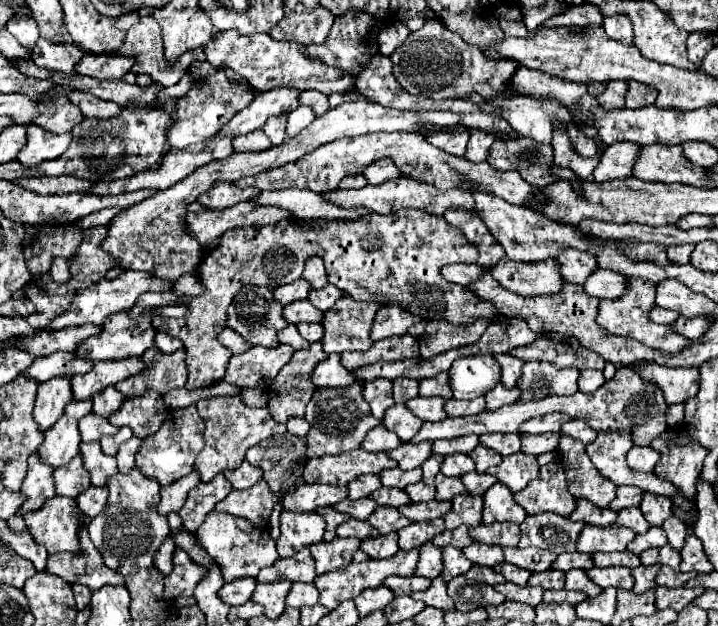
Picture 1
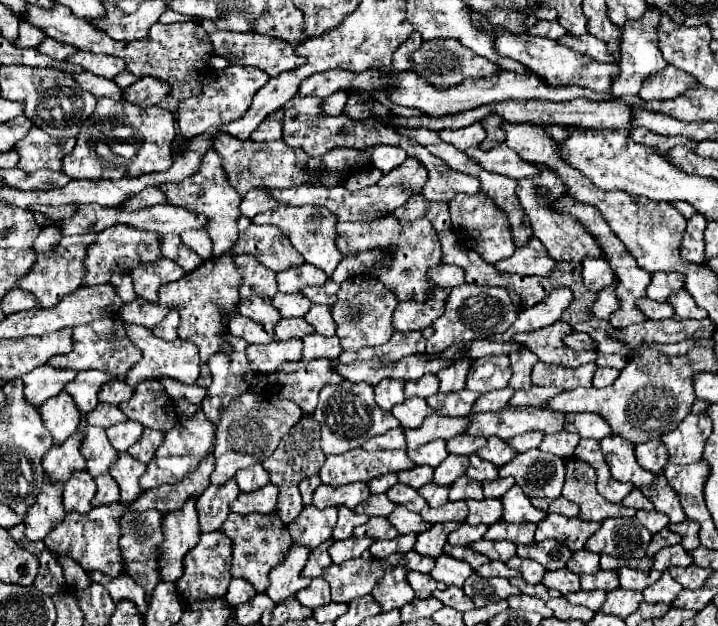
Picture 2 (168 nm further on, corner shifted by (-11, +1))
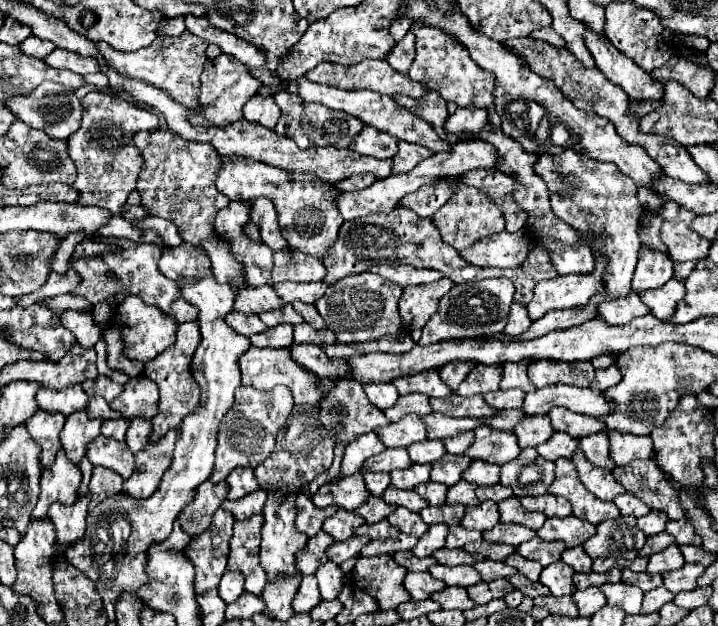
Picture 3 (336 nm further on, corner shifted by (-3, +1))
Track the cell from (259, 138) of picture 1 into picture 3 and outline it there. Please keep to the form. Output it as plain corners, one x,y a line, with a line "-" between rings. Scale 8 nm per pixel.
254,94
244,104
244,118
260,122
266,128
274,128
280,118
280,108
276,106
274,98
264,98
264,94

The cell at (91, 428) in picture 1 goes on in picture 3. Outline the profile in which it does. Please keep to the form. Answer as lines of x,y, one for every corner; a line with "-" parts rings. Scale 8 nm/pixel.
90,398
90,402
88,402
88,416
90,418
110,420
110,418
118,418
120,412
112,410
104,398

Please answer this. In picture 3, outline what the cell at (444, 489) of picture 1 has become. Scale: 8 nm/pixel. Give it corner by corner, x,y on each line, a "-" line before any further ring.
460,480
460,482
456,482
456,486
450,486
450,488
448,488
448,500
446,500
446,504
478,506
480,500
476,498
474,490
476,490
476,484
466,482
466,480

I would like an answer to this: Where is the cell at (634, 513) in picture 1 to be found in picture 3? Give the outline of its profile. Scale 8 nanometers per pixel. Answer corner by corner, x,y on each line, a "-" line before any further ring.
650,510
650,514
638,518
638,528
646,534
646,536
654,536
658,532
664,530
668,516
662,510

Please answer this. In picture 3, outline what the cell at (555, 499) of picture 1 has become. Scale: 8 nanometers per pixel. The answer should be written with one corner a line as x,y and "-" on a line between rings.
542,494
542,496
524,496
522,500
522,506
530,512
544,512
548,518
552,516
558,516
558,518
564,518
564,516
570,516
572,510
568,506
568,502
560,496
552,496
552,494

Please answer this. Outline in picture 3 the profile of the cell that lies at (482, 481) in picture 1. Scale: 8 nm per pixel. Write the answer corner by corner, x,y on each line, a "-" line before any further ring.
496,484
496,486
478,486
476,488
476,496
478,500
494,500
494,502
502,502
506,498
512,496
512,488
508,486
502,486
502,484

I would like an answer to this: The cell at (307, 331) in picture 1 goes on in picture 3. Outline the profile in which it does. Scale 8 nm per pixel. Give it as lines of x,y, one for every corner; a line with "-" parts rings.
294,302
292,304
294,306
294,310
298,312
298,314
302,314
302,318
308,322
308,324
312,324
316,330
320,330
320,328
324,328
324,320
320,318
320,314
318,314
318,310
314,308
314,304
304,304
304,302

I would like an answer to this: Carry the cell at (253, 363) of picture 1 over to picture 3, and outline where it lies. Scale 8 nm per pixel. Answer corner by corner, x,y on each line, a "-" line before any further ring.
280,324
280,326
268,328
266,332
252,334
250,342
252,342
252,346
258,346
258,348
264,348
264,346
286,348
286,346
290,346
294,342
294,338
292,338
292,326

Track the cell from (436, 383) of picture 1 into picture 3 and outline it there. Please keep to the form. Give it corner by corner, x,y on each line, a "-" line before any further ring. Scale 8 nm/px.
456,360
456,362
448,362
444,366
438,368
440,378
452,388
456,390
458,384
468,376
468,372
476,366
476,362
466,362
466,360

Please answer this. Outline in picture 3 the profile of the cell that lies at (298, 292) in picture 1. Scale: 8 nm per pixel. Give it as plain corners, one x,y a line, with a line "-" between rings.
280,250
274,252
274,270
272,282
318,282
326,274
326,266
322,258
308,258
308,254
300,254
300,250

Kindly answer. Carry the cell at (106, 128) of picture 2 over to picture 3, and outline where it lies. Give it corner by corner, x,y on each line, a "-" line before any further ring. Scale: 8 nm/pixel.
90,92
80,102
82,102
82,126
80,126
78,132
74,132
68,138
68,154
78,168
78,178
72,184
72,186
76,186
76,190
80,190
80,202
76,202
76,204
104,206
106,210
112,210
112,214
114,214
112,222
108,222
108,226
102,226
98,230
100,236
116,236
116,238
126,238
126,240
132,240
132,242
156,242
156,244
164,246
162,238
154,230
148,230
148,232
134,230
130,226
130,222
124,222
124,218
120,218
121,208
127,201
128,194
136,188
136,180
138,180
138,174
140,174
140,168
142,168
142,158
130,158
130,142
132,142
132,138
138,130
156,130
158,128
158,116
150,110
138,108
136,104
132,104
128,100
122,100
120,96
110,96
110,94
102,94
102,92

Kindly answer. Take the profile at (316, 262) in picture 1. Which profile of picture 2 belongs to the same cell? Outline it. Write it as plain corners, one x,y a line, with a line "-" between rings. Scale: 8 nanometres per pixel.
280,206
272,212
266,214
258,214
256,218
252,218
254,224
274,224
282,230
282,234
286,234
292,242
292,246
304,256
304,260
320,270
324,270
324,274
330,278
332,272
336,270
336,266
340,264
342,254
338,252
336,244
334,244
334,236
336,236
336,218
334,214
330,214
330,210
320,208
320,206

